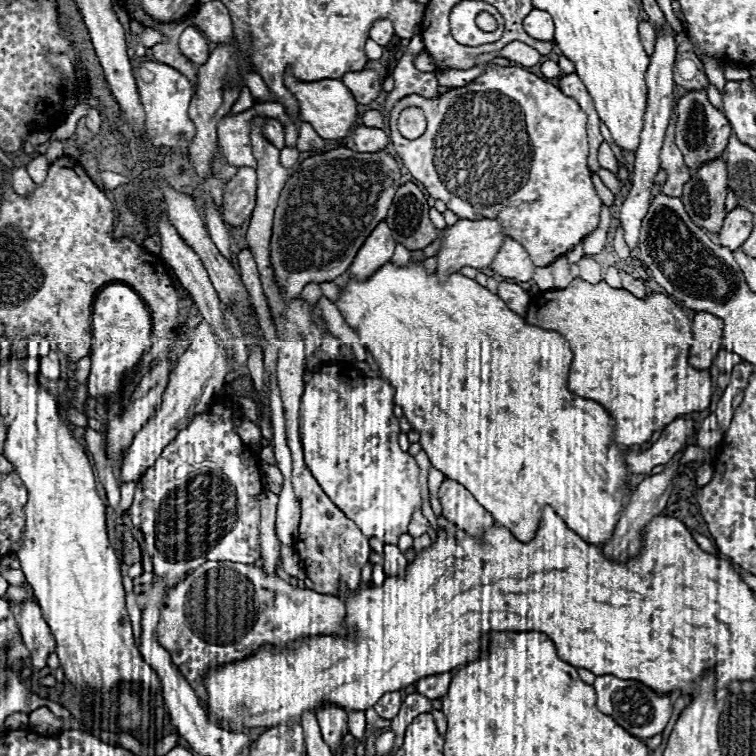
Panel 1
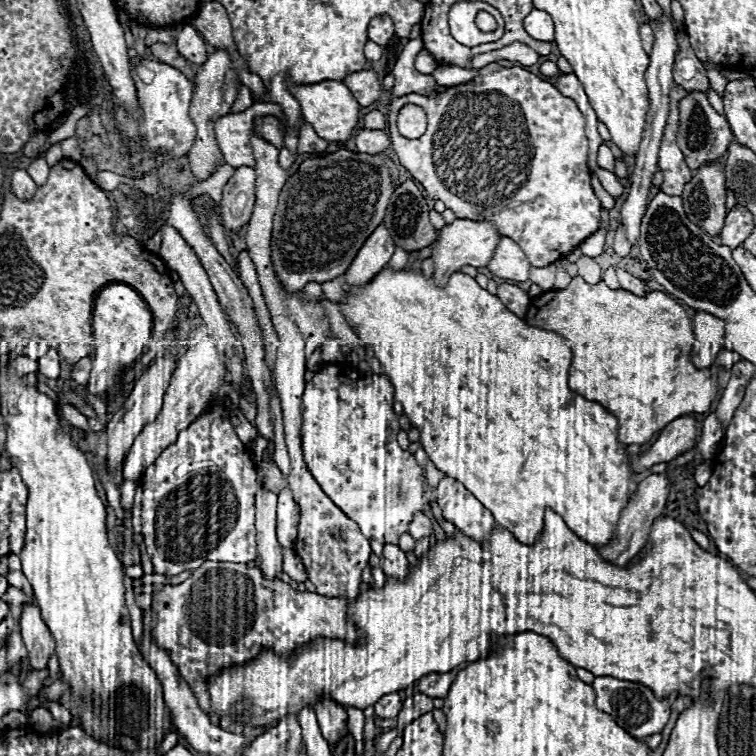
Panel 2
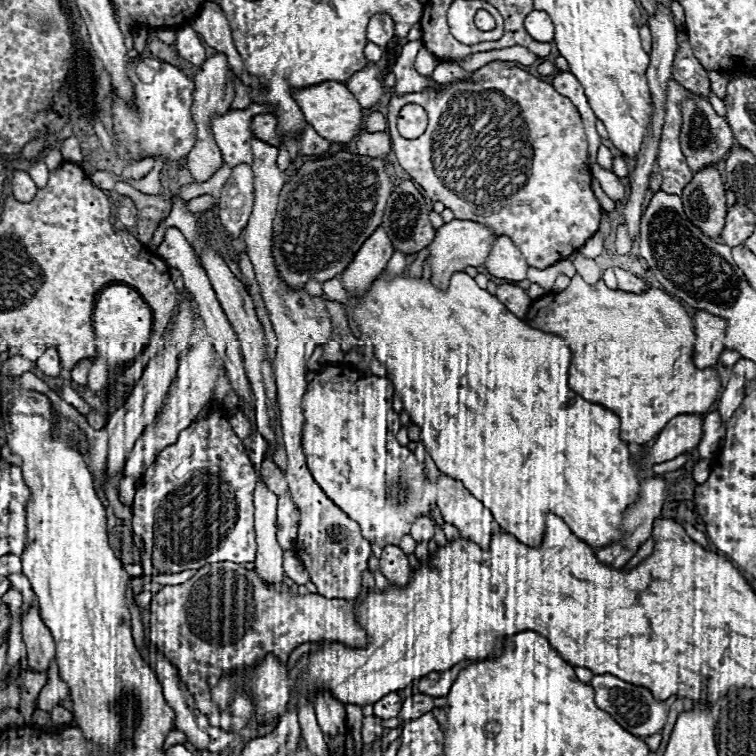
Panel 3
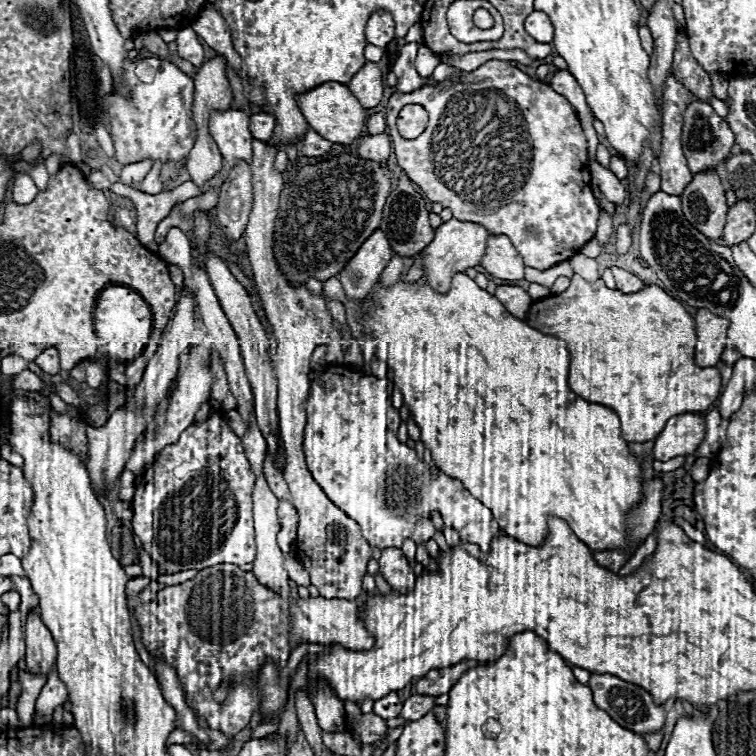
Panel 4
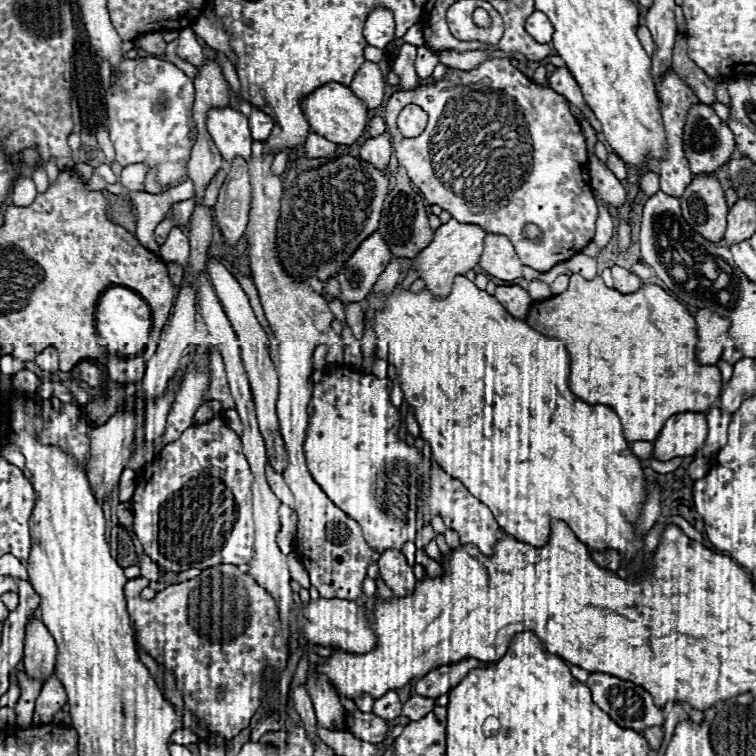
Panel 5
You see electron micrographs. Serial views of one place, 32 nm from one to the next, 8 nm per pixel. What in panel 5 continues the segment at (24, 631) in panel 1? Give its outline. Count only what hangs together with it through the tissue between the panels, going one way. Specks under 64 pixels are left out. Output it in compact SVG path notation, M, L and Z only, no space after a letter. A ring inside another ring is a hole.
M32 618L26 626L26 648L24 648L24 672L34 680L48 680L56 668L56 644L46 626Z

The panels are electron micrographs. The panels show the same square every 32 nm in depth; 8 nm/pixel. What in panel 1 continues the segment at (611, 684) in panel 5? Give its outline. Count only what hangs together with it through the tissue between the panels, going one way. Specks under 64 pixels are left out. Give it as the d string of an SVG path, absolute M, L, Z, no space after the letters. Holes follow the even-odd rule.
M598 676L594 680L594 690L598 694L596 706L600 712L610 714L626 732L640 740L648 740L656 734L662 734L666 728L670 714L672 714L672 704L668 696L656 696L656 692L636 680L620 680L616 676Z

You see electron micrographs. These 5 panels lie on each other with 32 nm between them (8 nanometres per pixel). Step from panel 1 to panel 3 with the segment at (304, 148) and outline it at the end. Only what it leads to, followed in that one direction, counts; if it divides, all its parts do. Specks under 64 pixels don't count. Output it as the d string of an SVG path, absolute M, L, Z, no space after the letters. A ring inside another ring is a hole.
M306 126L306 128L304 128L304 132L302 132L302 136L300 136L300 150L298 150L300 154L320 156L320 154L324 154L328 148L330 148L330 142L324 140L324 138L320 138L320 136L312 130L312 126Z

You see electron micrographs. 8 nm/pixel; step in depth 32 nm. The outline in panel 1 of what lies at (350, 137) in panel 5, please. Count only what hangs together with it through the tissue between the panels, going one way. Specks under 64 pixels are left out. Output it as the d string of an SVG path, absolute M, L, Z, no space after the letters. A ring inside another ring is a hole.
M290 70L284 76L284 82L288 90L296 96L300 104L300 118L304 122L310 122L314 130L324 138L324 140L340 140L346 138L350 128L356 126L358 120L358 102L354 100L352 92L340 82L340 80L320 80L320 82L298 82L290 74Z

